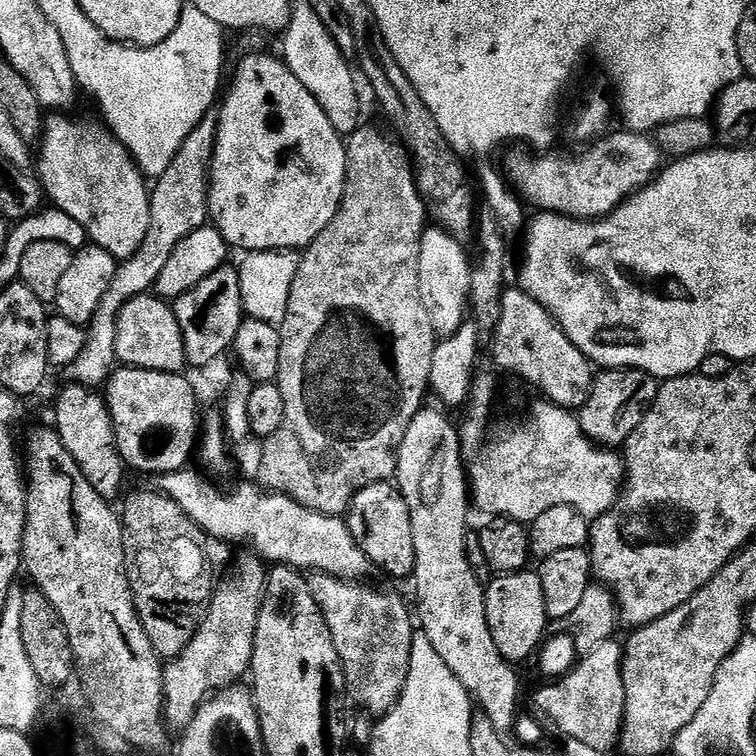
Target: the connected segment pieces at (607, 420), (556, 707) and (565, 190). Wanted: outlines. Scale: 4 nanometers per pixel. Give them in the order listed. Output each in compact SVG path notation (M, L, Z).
M639 368L601 371L595 377L590 398L578 410L582 430L593 444L609 450L619 449L628 443L630 434L638 430L642 418L648 413L648 407L660 393L660 385L661 381L649 372L641 372Z
M607 642L594 654L581 659L557 688L544 692L542 708L548 716L556 716L556 724L564 736L573 736L588 743L594 750L611 753L620 743L620 728L624 725L624 683L620 677L622 648L619 643Z
M619 131L589 143L588 152L577 156L533 154L527 147L513 147L516 149L504 160L507 183L540 212L558 212L573 220L600 220L651 184L662 167L661 150L651 135Z

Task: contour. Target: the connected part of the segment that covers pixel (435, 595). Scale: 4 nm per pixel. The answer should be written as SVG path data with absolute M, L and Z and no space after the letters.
M425 406L421 408L420 413L412 419L410 426L406 430L406 434L402 438L400 448L396 452L396 475L394 483L400 489L402 498L406 502L406 506L410 506L410 526L414 530L414 554L416 555L416 571L414 573L414 581L416 580L416 600L420 603L420 616L418 612L418 620L422 623L422 631L426 634L426 638L430 638L430 646L434 646L434 650L438 650L438 654L442 658L442 662L446 662L446 666L450 666L450 670L454 670L454 678L458 678L458 682L462 682L462 686L472 697L473 701L478 705L479 711L483 715L490 718L490 722L494 724L494 730L498 730L498 734L503 737L511 737L513 735L512 727L516 724L516 707L520 704L520 680L516 677L517 669L508 661L502 658L502 654L498 654L498 646L494 646L494 634L490 634L490 626L486 622L486 602L484 601L485 585L480 584L480 580L476 577L476 572L472 569L472 564L468 561L468 508L470 512L470 477L466 471L464 462L464 454L460 446L460 433L457 425L448 421L449 413L443 407Z

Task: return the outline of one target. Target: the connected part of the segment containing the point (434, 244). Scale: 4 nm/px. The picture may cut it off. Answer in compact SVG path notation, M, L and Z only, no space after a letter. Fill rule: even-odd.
M438 226L427 227L420 239L419 294L430 317L430 324L440 338L456 333L468 316L472 266L462 249L463 245L457 239Z

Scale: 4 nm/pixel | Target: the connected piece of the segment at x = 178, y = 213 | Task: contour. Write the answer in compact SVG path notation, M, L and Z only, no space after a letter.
M212 114L204 116L202 122L198 122L198 126L190 130L178 154L174 154L174 162L170 162L170 166L166 166L166 170L155 177L150 188L150 230L146 230L146 238L136 253L117 267L116 277L110 282L106 294L102 294L102 302L98 302L98 310L92 323L87 325L86 339L81 343L71 363L67 365L66 371L72 375L71 383L96 390L107 381L118 364L116 338L121 310L135 296L151 293L156 287L158 274L162 274L170 254L174 254L174 246L178 246L182 238L190 238L194 230L209 223L208 189L212 178L217 130L217 117Z

